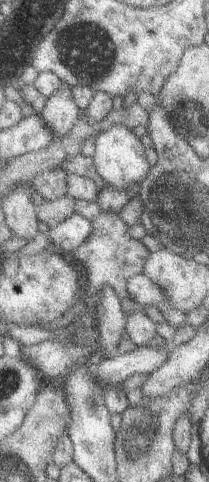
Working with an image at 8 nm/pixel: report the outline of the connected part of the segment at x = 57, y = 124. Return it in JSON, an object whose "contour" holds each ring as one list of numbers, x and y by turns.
{"contour":[[61,83,61,88,47,97,38,115,53,138,65,136,75,126,80,115,80,109,71,98,70,86]]}

